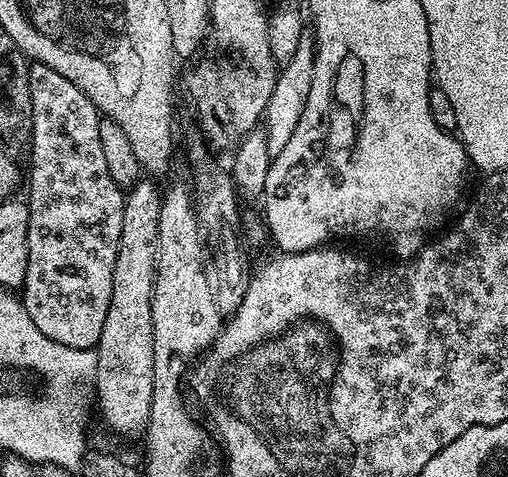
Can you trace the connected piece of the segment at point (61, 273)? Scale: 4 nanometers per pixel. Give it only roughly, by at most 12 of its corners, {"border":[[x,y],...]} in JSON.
{"border":[[33,62],[30,321],[95,348],[125,192],[96,106]]}

